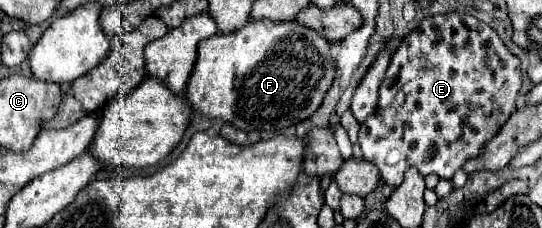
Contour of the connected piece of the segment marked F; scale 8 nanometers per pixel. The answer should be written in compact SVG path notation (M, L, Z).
M250 20L244 28L230 34L216 34L206 38L198 46L196 66L186 86L186 100L190 108L204 118L222 120L244 132L278 132L308 116L312 116L326 90L334 80L334 64L328 56L330 44L314 30L308 30L296 22L272 22Z

